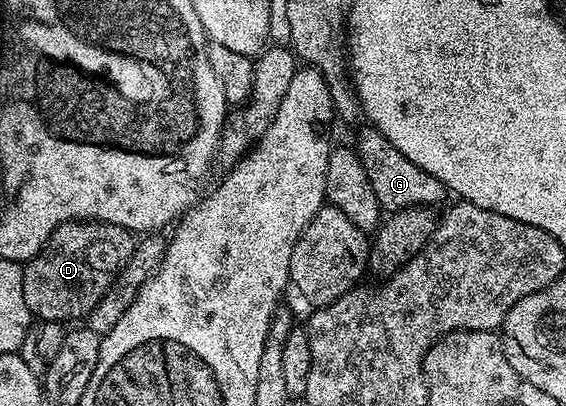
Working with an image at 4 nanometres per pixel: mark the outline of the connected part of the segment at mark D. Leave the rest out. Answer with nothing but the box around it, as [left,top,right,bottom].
[24,221,135,323]

